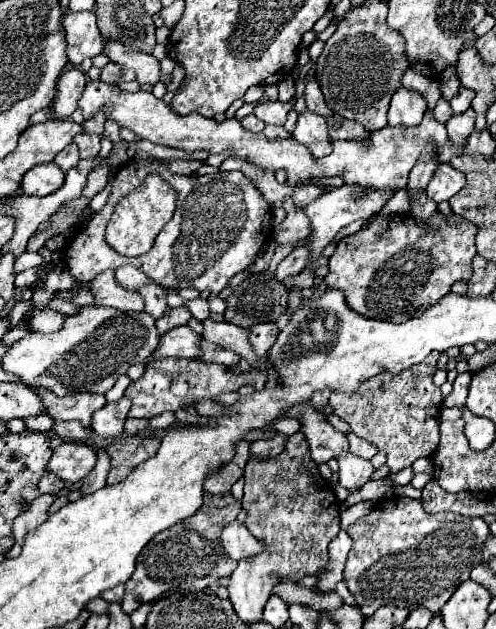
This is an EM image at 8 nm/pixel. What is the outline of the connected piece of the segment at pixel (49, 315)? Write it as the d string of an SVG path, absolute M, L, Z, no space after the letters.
M35 306L33 310L35 312L29 318L29 330L41 332L41 334L57 332L63 326L63 320L67 318L67 314L61 314L57 310L51 310L51 308L45 308L45 306Z

